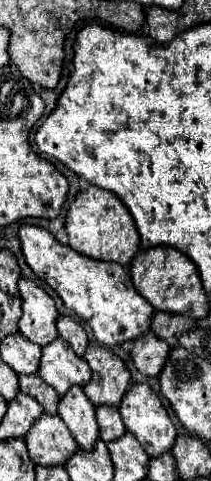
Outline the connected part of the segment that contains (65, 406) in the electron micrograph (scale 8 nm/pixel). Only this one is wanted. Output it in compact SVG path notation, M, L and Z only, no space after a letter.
M72 387L62 399L58 407L60 419L70 429L72 437L78 441L80 449L90 451L100 441L100 431L96 423L96 409L86 399L80 387Z

